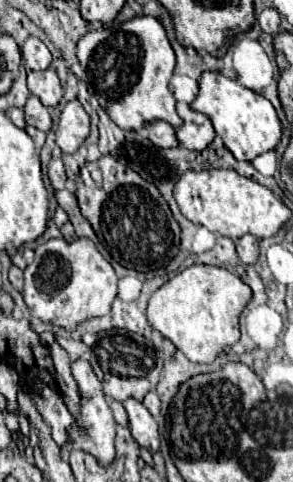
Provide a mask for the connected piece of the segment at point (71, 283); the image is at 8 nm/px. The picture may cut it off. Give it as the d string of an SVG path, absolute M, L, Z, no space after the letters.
M79 237L73 243L49 239L35 249L35 261L25 269L23 297L31 317L73 331L87 319L111 313L111 303L117 297L117 275L91 239Z

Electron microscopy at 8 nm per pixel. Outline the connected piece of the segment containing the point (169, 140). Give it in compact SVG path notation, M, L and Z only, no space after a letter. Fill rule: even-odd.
M155 121L153 125L147 127L149 129L149 139L157 145L157 147L177 147L179 141L175 137L175 129L167 123L167 121Z

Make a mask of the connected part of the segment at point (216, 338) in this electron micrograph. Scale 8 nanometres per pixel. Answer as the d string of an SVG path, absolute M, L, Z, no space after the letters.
M191 265L185 271L169 279L161 289L151 295L147 307L147 319L153 329L161 331L179 351L183 351L193 363L213 363L213 359L225 349L239 341L239 315L251 301L251 289L231 271L209 265Z

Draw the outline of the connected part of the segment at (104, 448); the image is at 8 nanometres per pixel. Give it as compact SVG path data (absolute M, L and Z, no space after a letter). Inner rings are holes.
M77 359L73 365L71 365L71 373L77 381L77 387L79 387L79 393L81 393L81 413L79 417L73 421L73 425L69 427L69 441L65 443L65 449L81 449L81 451L87 451L89 455L93 455L97 459L99 465L111 465L113 459L115 459L115 447L113 447L113 439L115 439L115 419L113 419L113 413L105 401L105 395L103 395L103 385L101 381L97 379L97 375L93 373L91 365L83 359Z

